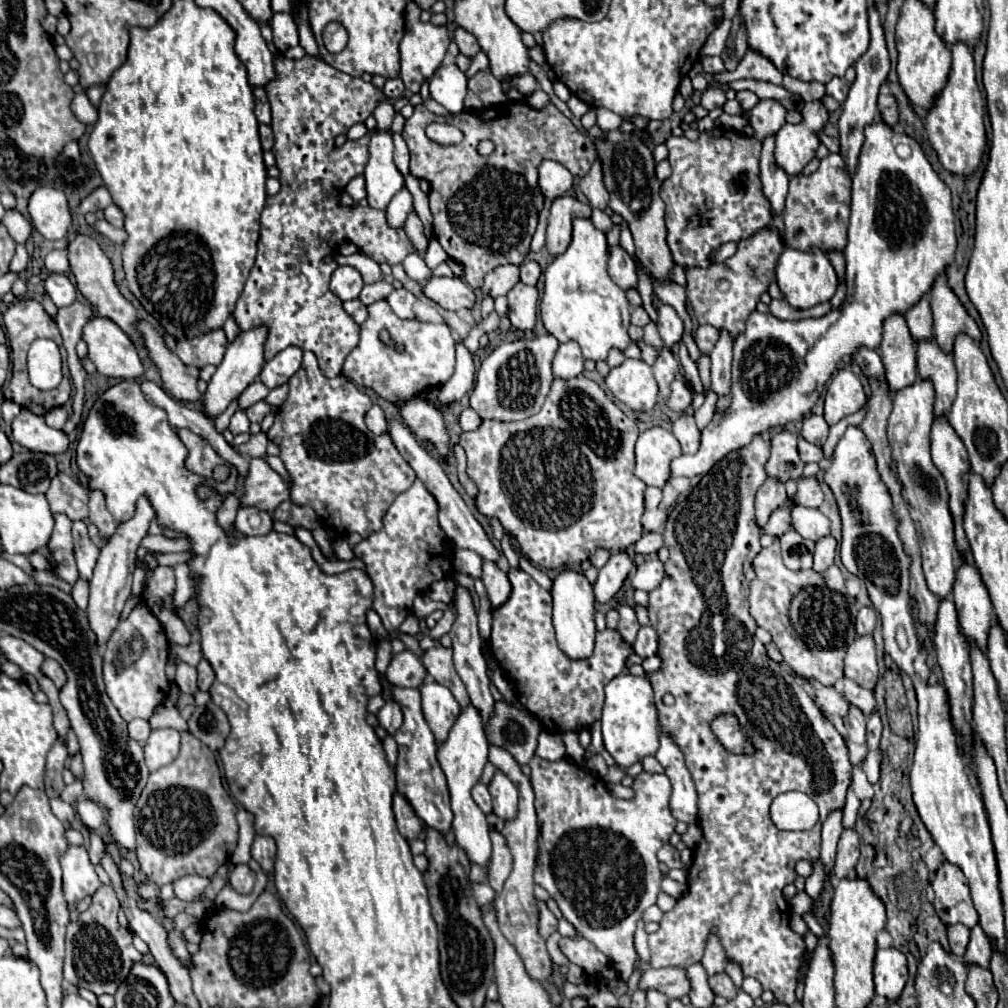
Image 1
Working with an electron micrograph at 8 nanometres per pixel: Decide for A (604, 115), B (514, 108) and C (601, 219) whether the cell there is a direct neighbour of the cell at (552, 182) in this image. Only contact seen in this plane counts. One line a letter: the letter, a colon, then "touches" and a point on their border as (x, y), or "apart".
A: apart
B: touches (537, 172)
C: apart

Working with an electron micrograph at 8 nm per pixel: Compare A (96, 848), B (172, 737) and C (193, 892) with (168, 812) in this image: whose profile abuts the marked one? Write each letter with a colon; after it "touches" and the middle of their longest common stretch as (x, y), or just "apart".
A: apart
B: touches (173, 759)
C: touches (190, 874)

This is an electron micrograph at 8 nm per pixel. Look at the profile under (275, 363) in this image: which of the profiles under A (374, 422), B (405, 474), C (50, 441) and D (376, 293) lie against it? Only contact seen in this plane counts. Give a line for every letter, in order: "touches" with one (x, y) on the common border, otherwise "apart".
A: apart
B: touches (298, 368)
C: apart
D: apart

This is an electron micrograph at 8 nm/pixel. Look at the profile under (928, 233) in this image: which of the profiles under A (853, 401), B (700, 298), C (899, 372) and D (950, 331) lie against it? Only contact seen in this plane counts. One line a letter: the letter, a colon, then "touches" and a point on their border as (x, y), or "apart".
A: touches (827, 383)
B: touches (745, 325)
C: touches (882, 326)
D: touches (934, 282)

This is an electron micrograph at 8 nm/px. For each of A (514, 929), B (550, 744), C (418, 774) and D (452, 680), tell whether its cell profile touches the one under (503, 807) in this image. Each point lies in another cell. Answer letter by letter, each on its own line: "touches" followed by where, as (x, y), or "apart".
A: touches (516, 789)
B: apart
C: apart
D: apart

